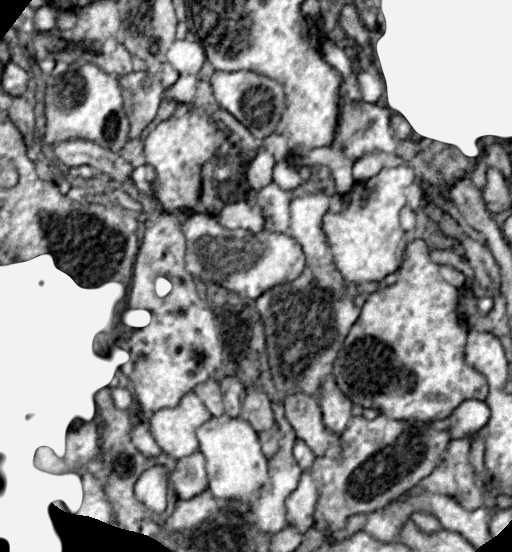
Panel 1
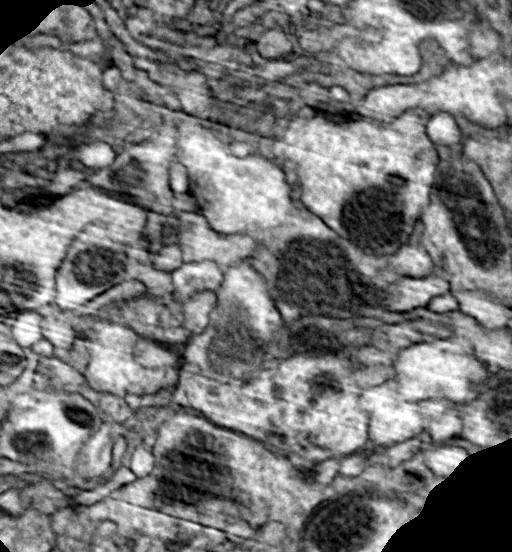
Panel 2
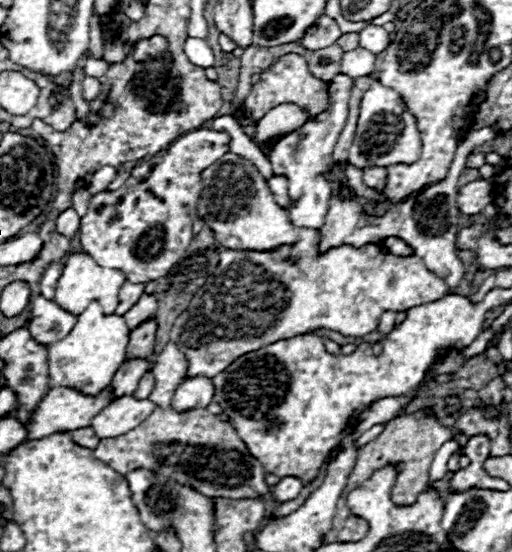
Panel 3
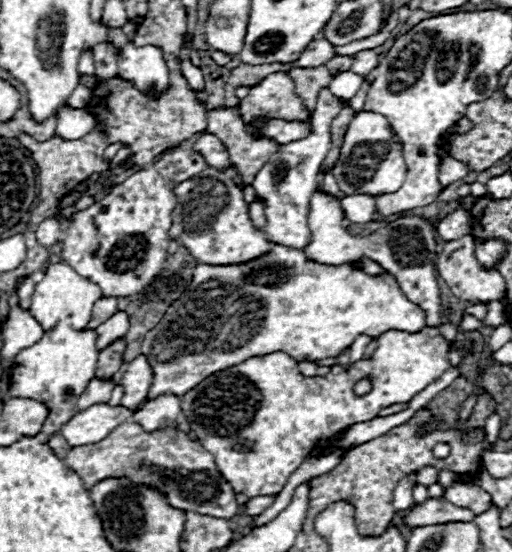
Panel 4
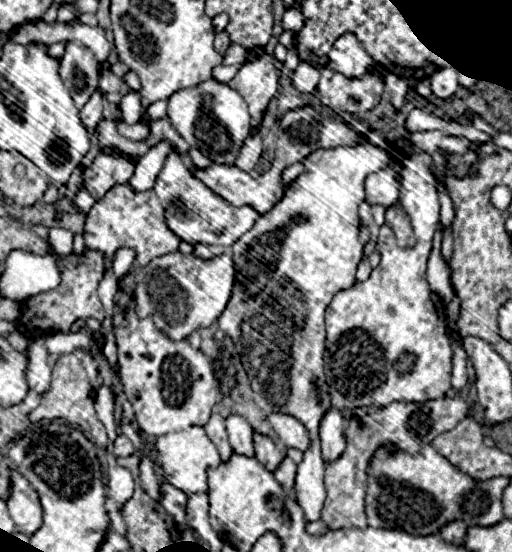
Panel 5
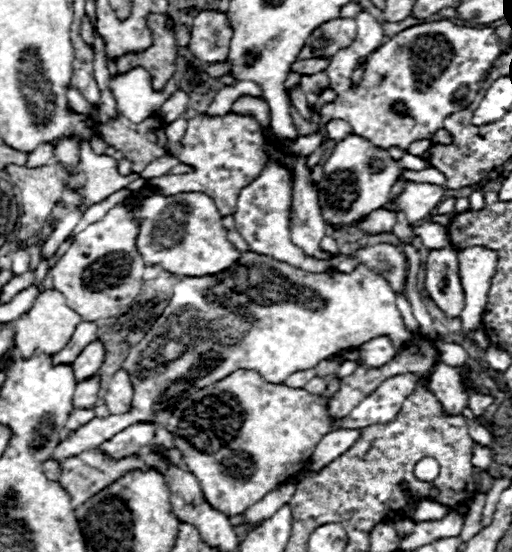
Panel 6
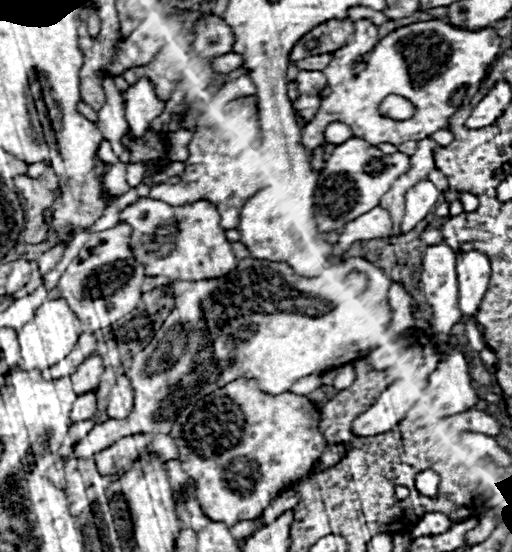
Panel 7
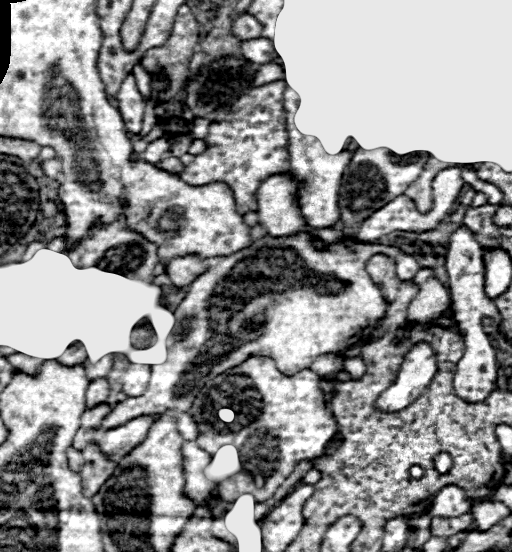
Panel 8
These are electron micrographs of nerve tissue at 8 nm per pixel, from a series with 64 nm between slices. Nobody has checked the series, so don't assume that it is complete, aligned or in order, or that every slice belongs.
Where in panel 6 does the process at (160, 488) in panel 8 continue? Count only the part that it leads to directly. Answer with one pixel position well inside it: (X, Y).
(130, 529)

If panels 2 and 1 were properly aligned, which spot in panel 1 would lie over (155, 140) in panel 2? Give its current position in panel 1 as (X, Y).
(398, 137)

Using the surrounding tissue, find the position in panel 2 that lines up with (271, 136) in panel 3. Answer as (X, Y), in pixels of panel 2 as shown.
(166, 352)

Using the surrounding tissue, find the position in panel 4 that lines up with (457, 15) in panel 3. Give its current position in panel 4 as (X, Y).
(447, 43)

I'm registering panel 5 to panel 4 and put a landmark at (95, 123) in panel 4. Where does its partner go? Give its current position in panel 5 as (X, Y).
(45, 345)

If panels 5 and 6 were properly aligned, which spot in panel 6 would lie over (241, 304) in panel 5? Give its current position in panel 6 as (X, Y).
(206, 291)

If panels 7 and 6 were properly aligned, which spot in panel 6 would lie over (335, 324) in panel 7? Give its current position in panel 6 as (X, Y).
(332, 316)

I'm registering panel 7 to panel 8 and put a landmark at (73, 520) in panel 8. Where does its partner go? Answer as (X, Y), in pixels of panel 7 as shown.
(57, 542)

